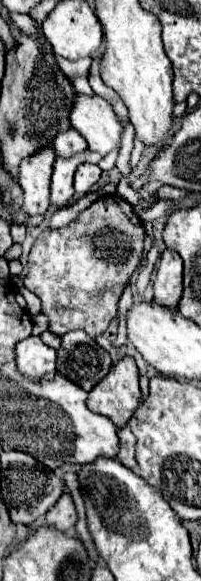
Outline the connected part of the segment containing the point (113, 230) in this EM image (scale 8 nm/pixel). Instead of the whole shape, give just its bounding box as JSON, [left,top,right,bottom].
[24,195,144,339]

